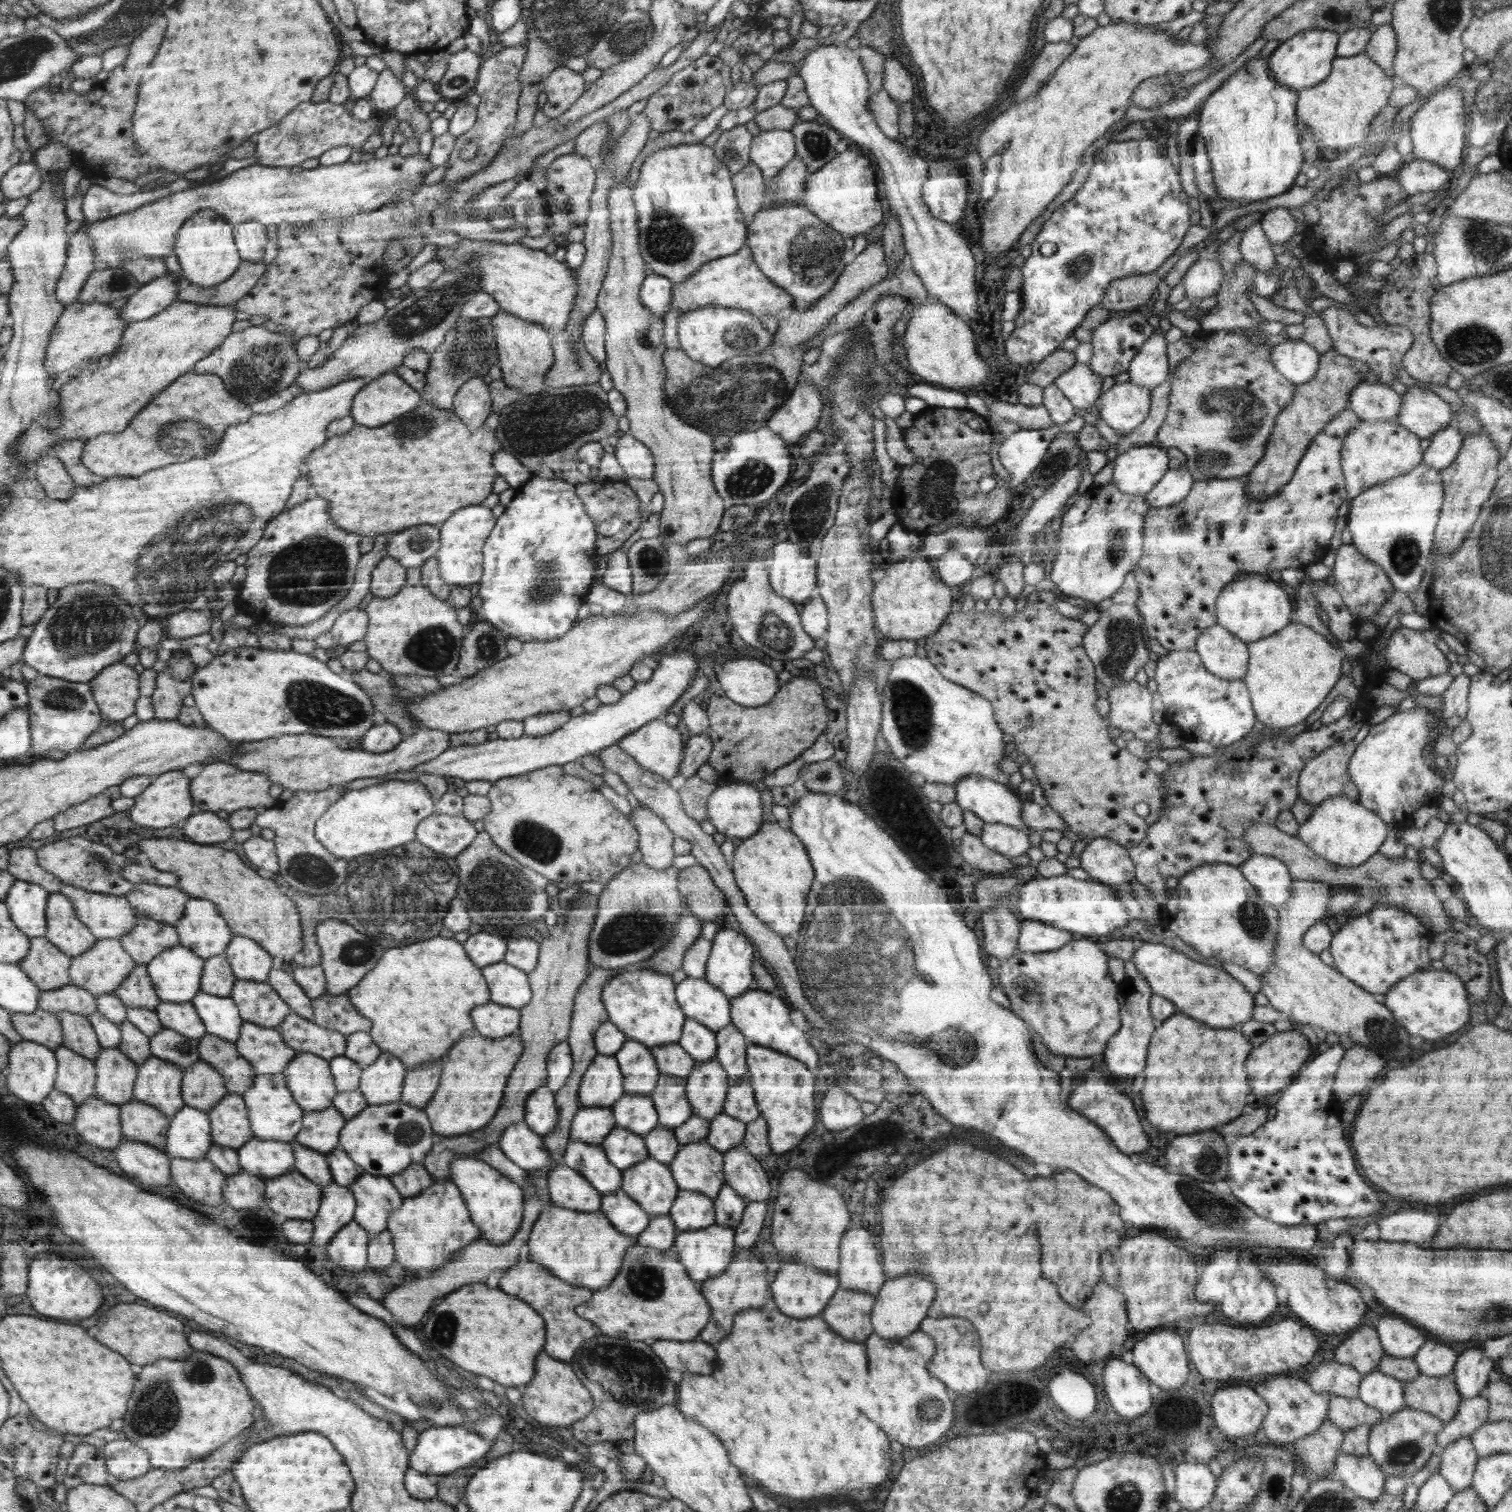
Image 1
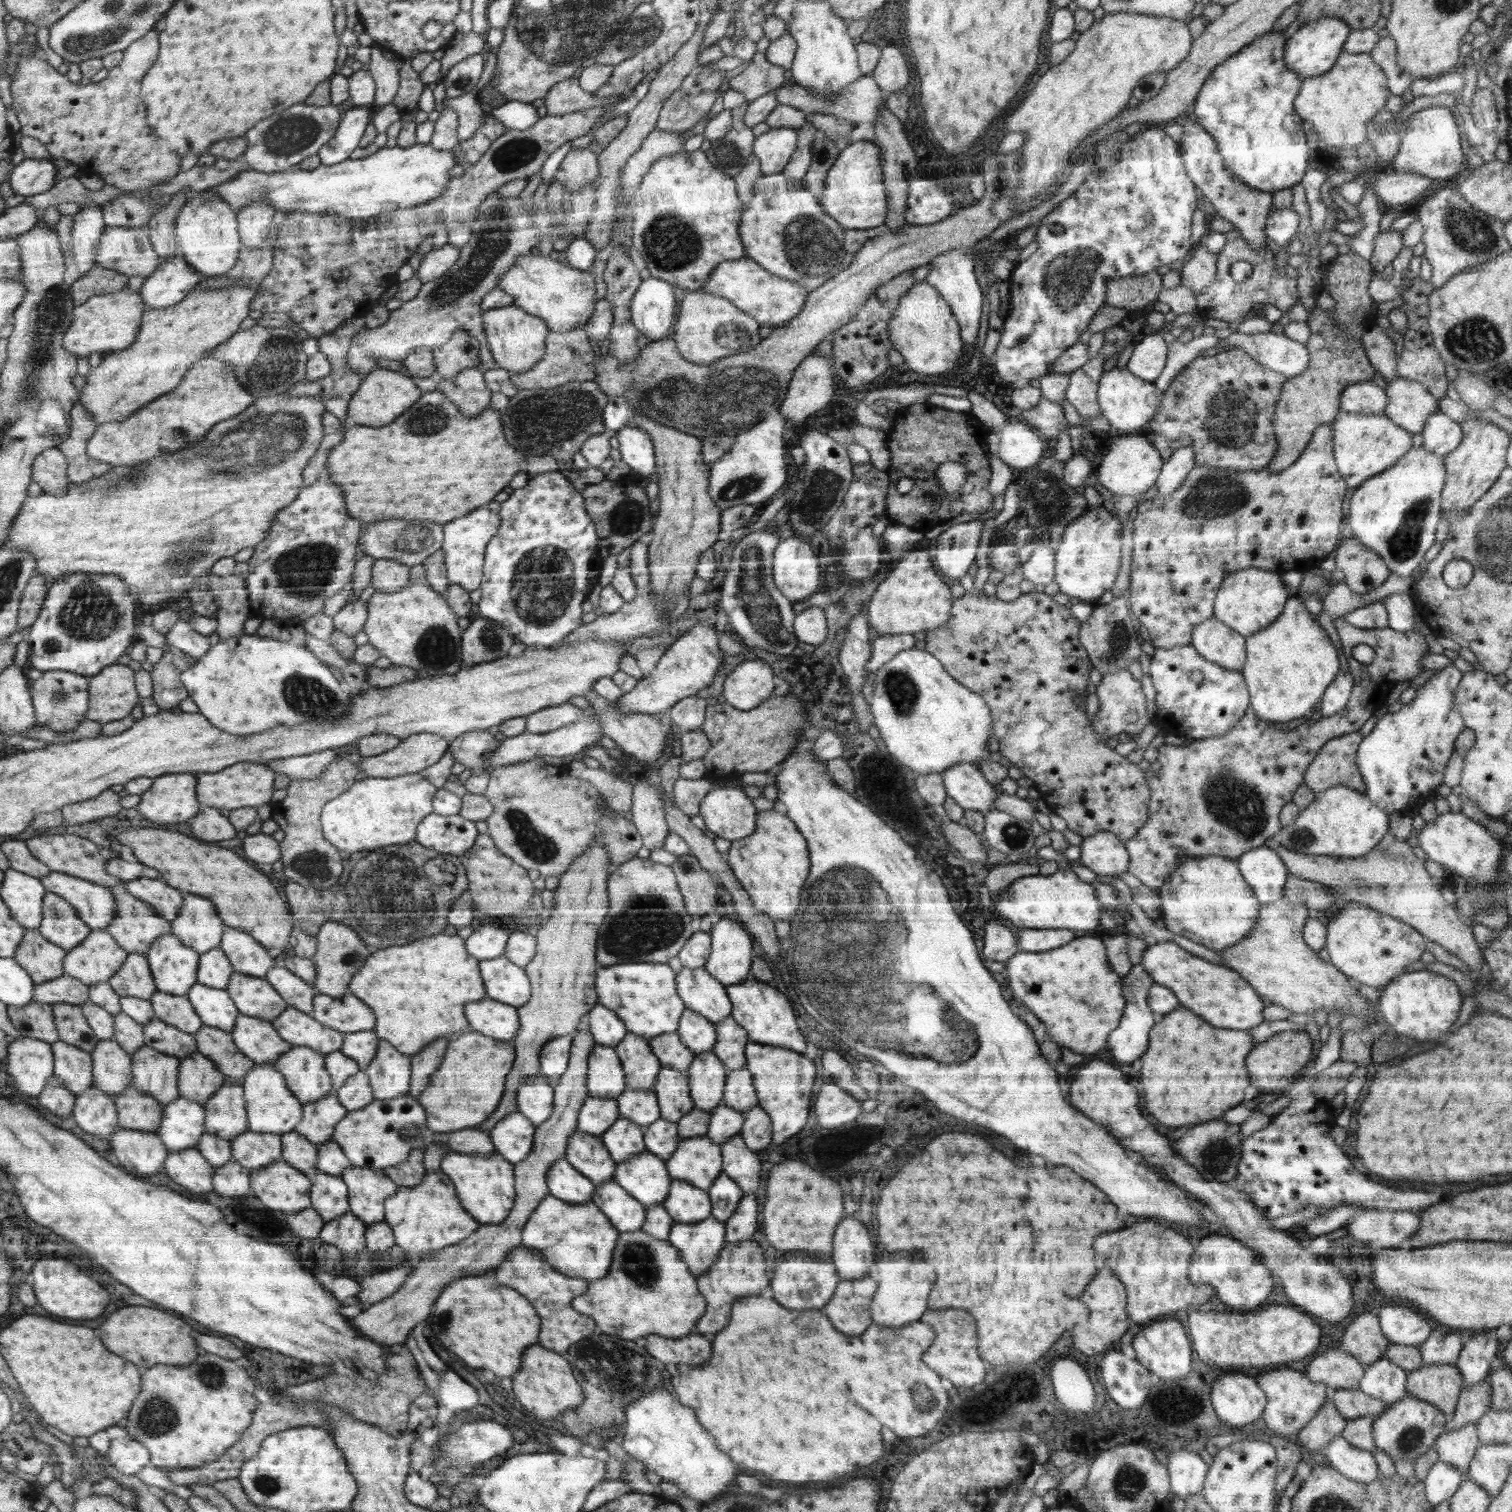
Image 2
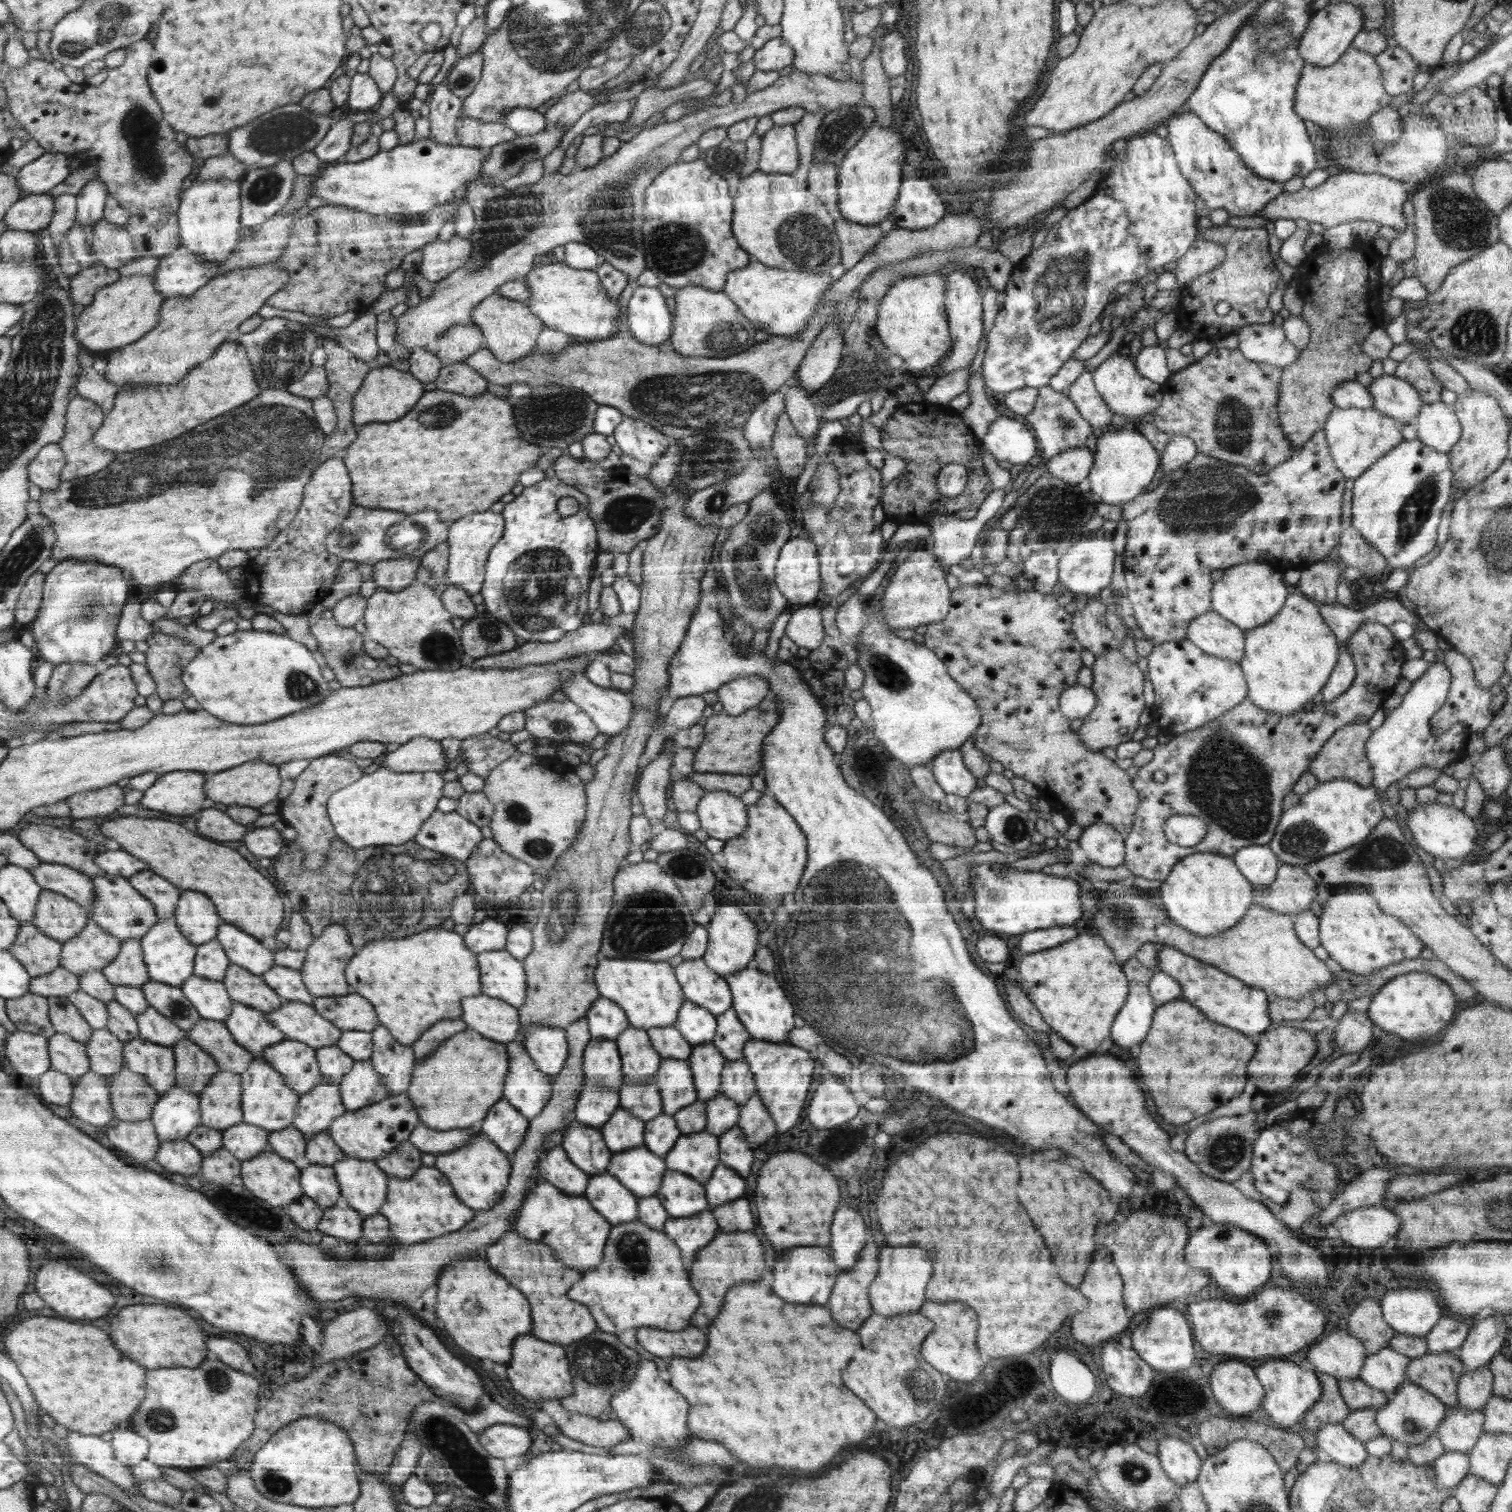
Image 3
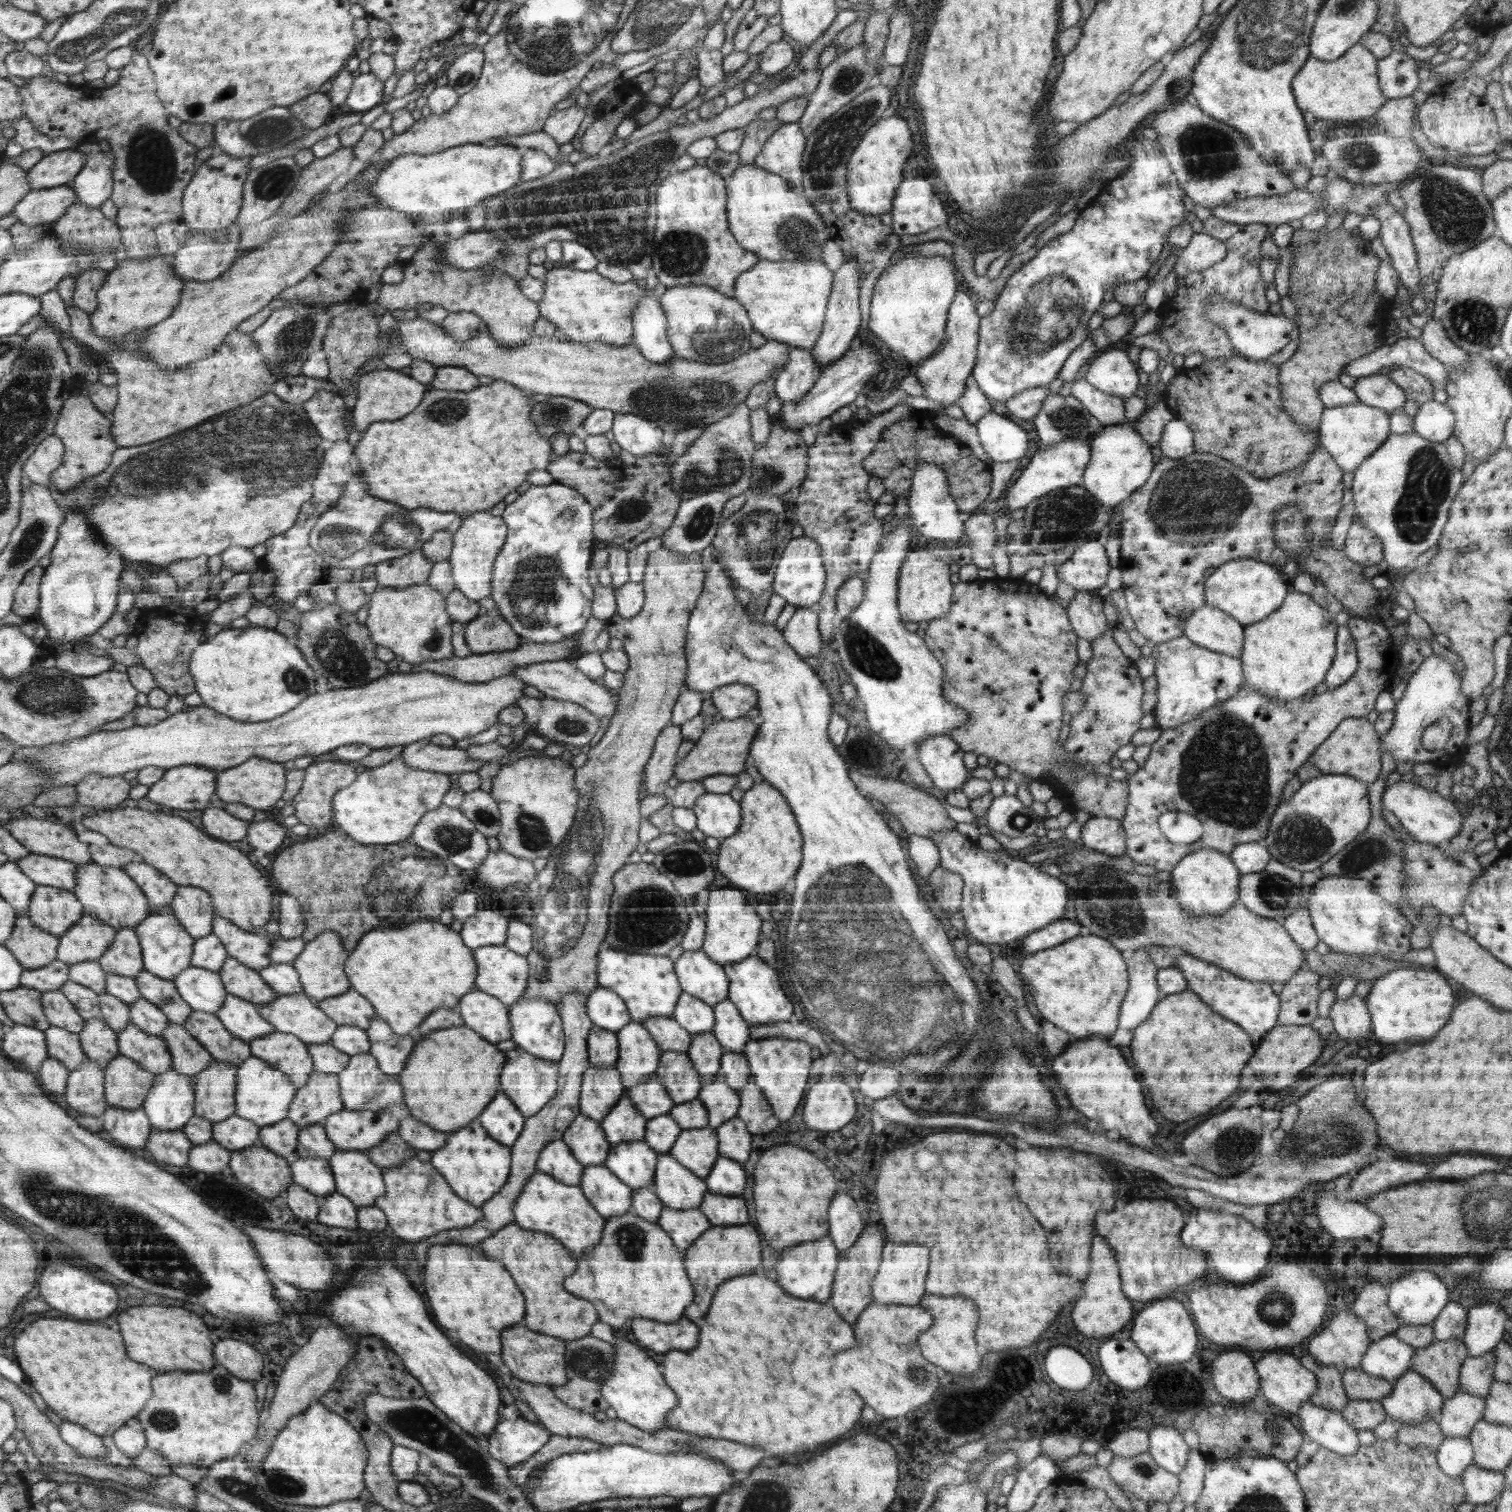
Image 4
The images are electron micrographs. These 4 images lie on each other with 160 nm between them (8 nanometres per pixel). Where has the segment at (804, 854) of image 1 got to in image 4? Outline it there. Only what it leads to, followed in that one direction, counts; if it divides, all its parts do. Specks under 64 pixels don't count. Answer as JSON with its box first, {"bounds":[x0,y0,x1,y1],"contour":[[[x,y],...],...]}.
{"bounds":[713,781,803,893],"contour":[[[766,781],[754,783],[738,801],[742,804],[742,824],[734,836],[720,840],[719,854],[713,855],[718,862],[715,865],[735,886],[751,893],[776,892],[799,872],[803,838],[798,819],[784,795]]]}

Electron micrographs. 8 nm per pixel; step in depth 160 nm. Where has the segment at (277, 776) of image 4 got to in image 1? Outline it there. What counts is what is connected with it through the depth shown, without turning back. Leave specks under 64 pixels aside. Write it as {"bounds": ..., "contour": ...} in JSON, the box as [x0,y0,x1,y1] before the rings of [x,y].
{"bounds":[192,762,279,812],"contour":[[[214,762],[204,766],[202,771],[192,778],[192,798],[196,798],[196,806],[200,806],[200,812],[204,810],[228,810],[236,812],[242,809],[254,809],[256,806],[272,807],[274,802],[279,802],[271,797],[271,779],[263,772],[248,772],[236,768],[232,763]]]}

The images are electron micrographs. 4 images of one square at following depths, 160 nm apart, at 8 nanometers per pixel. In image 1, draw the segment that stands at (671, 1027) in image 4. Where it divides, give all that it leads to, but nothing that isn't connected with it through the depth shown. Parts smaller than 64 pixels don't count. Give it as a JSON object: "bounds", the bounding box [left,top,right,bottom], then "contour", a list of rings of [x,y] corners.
{"bounds":[650,1043,698,1079],"contour":[[[678,1043],[658,1045],[650,1049],[664,1074],[686,1079],[698,1065],[698,1061]]]}

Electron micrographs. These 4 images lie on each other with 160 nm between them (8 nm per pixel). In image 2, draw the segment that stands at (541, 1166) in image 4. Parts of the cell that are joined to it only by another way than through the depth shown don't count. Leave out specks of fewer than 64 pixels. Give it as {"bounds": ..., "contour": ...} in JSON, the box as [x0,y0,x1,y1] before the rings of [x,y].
{"bounds":[547,1156,597,1205],"contour":[[[566,1156],[559,1158],[551,1166],[547,1174],[547,1186],[550,1188],[550,1196],[581,1205],[592,1201],[597,1190],[596,1184],[587,1175],[576,1170]]]}

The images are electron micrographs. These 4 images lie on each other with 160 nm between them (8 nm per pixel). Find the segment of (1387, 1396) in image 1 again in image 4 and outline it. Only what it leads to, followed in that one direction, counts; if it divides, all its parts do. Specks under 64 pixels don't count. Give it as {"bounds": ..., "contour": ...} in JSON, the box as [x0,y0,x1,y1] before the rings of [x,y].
{"bounds":[1360,1333,1415,1382],"contour":[[[1395,1333],[1387,1334],[1371,1342],[1360,1362],[1361,1370],[1374,1378],[1396,1382],[1404,1372],[1409,1371],[1415,1349],[1400,1342]]]}

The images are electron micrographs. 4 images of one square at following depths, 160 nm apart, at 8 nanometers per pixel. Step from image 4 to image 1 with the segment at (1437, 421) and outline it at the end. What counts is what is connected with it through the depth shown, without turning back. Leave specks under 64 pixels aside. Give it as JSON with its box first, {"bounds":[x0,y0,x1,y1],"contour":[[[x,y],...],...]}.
{"bounds":[1423,424,1463,471],"contour":[[[1454,424],[1444,426],[1444,430],[1438,430],[1429,440],[1430,447],[1423,454],[1423,463],[1438,471],[1448,468],[1456,460],[1463,443]]]}

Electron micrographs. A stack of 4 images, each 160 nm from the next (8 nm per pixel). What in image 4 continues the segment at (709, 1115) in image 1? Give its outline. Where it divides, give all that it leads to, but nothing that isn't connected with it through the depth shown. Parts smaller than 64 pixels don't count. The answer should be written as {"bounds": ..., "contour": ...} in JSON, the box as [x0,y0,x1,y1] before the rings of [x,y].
{"bounds":[686,1030,723,1077],"contour":[[[712,1030],[695,1034],[686,1053],[700,1077],[714,1076],[718,1068],[722,1068],[720,1062],[720,1056],[723,1056],[722,1046]]]}

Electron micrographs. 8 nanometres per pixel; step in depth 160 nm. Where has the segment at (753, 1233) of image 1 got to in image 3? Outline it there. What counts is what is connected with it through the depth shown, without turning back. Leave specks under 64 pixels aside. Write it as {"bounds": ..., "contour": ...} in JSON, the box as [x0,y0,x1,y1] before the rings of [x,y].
{"bounds":[709,1196,754,1232],"contour":[[[744,1196],[709,1209],[718,1221],[721,1232],[752,1231],[754,1229],[754,1216],[750,1211],[750,1202]]]}

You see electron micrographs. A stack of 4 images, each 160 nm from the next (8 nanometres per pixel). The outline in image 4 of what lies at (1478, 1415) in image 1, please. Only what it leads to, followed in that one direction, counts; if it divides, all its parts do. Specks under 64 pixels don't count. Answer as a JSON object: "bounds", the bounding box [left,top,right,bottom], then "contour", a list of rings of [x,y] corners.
{"bounds":[1460,1352,1496,1398],"contour":[[[1493,1352],[1476,1356],[1476,1358],[1467,1357],[1460,1370],[1460,1389],[1472,1396],[1486,1398],[1490,1392],[1490,1386],[1495,1381],[1495,1363],[1496,1356]]]}

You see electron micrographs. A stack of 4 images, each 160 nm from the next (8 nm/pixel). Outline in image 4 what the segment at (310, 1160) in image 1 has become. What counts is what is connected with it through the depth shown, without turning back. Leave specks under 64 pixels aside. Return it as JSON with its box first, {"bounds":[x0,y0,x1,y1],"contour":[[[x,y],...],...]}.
{"bounds":[258,1118,299,1158],"contour":[[[289,1118],[278,1124],[259,1127],[258,1145],[286,1158],[297,1152],[299,1130],[299,1126]]]}

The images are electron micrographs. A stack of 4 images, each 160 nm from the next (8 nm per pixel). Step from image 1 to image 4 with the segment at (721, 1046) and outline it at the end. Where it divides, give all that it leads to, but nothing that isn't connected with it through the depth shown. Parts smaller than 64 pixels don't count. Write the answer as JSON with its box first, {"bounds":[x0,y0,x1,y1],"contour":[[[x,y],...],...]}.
{"bounds":[712,998,749,1053],"contour":[[[730,998],[714,1006],[713,1010],[715,1014],[715,1023],[712,1032],[715,1034],[715,1037],[720,1043],[723,1043],[724,1050],[742,1053],[745,1044],[749,1041],[749,1022],[742,1018],[738,1007],[731,1002]]]}

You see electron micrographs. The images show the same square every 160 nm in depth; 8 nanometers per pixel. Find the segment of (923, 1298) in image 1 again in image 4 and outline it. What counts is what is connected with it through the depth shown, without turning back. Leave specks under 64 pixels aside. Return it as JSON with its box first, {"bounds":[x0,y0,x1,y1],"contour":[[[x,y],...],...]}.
{"bounds":[871,1242,928,1305],"contour":[[[888,1242],[888,1246],[884,1246],[884,1266],[880,1266],[880,1274],[876,1273],[876,1282],[871,1282],[872,1294],[876,1294],[877,1302],[880,1304],[918,1305],[927,1291],[924,1290],[926,1272],[928,1272],[926,1246]]]}

